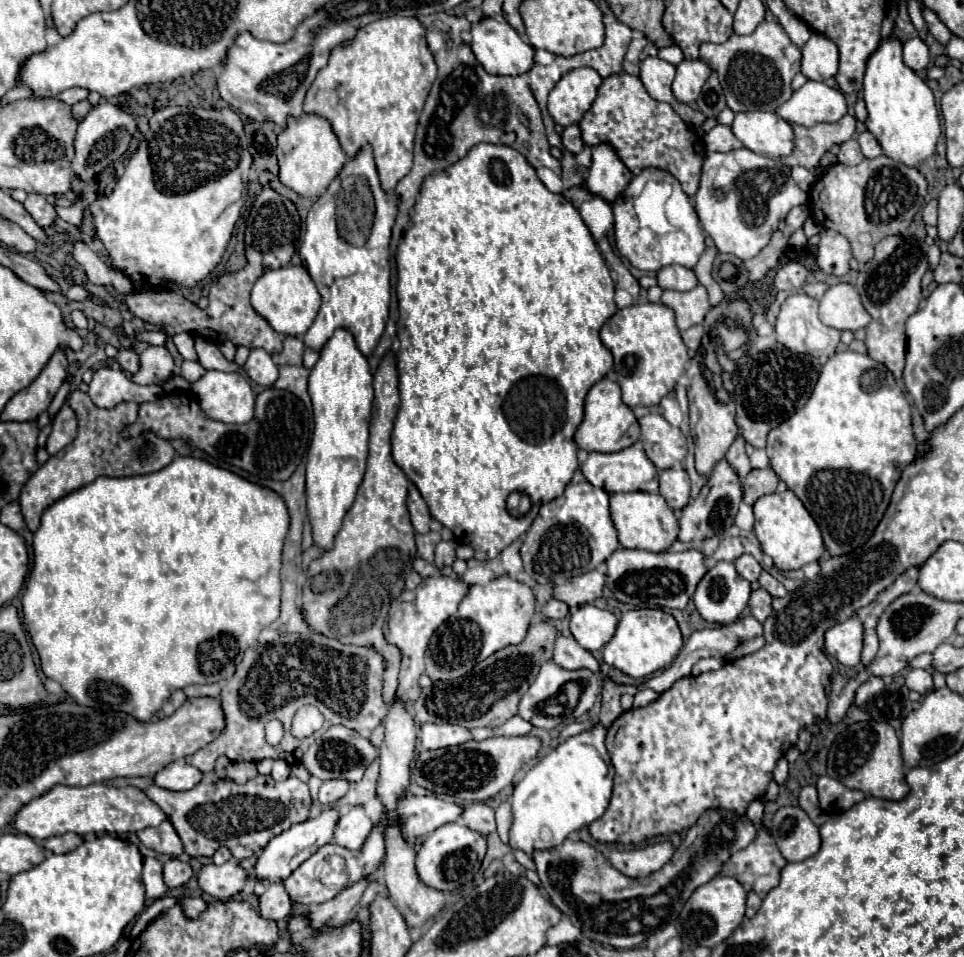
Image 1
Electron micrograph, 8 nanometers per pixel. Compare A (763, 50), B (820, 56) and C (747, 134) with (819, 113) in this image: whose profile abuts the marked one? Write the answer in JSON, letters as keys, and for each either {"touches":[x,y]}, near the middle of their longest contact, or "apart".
{"A":{"touches":[785,101]},"B":{"touches":[817,80]},"C":{"touches":[784,118]}}

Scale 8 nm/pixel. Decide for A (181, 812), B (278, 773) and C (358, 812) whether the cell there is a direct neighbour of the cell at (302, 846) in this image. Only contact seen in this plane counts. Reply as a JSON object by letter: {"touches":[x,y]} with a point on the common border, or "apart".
{"A":{"touches":[282,832]},"B":"apart","C":{"touches":[335,827]}}

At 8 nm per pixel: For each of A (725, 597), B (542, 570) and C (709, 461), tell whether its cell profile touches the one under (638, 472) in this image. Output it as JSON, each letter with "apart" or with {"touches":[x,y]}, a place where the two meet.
{"A":"apart","B":{"touches":[592,484]},"C":"apart"}

